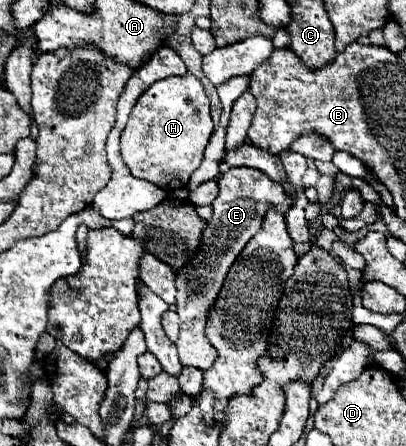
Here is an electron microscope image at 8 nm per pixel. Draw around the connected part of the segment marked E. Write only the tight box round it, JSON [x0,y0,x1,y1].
[176,168,294,370]

